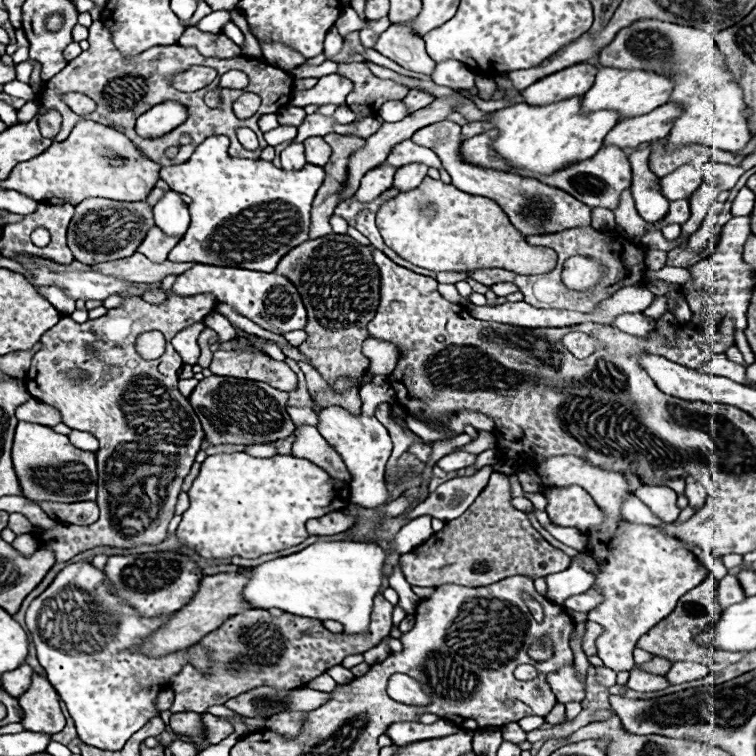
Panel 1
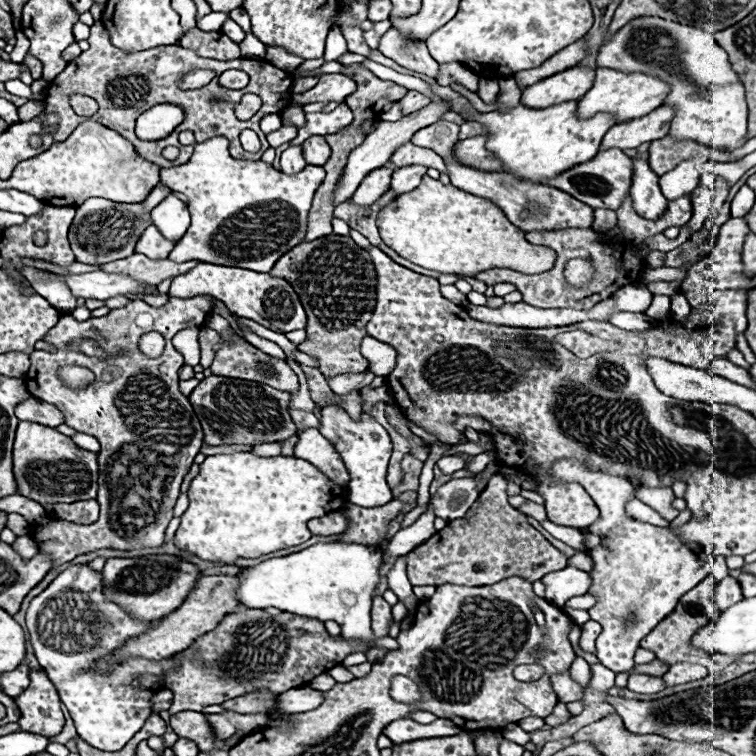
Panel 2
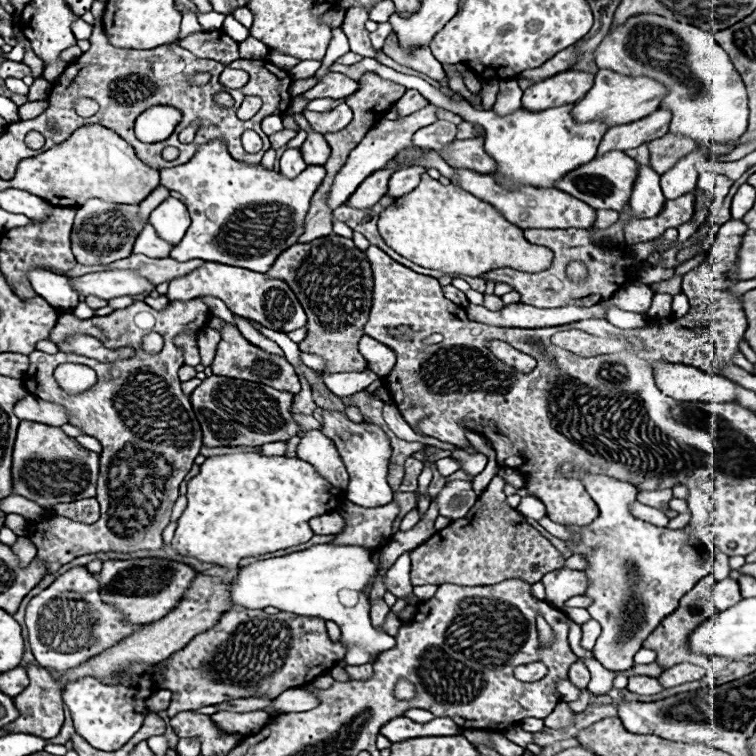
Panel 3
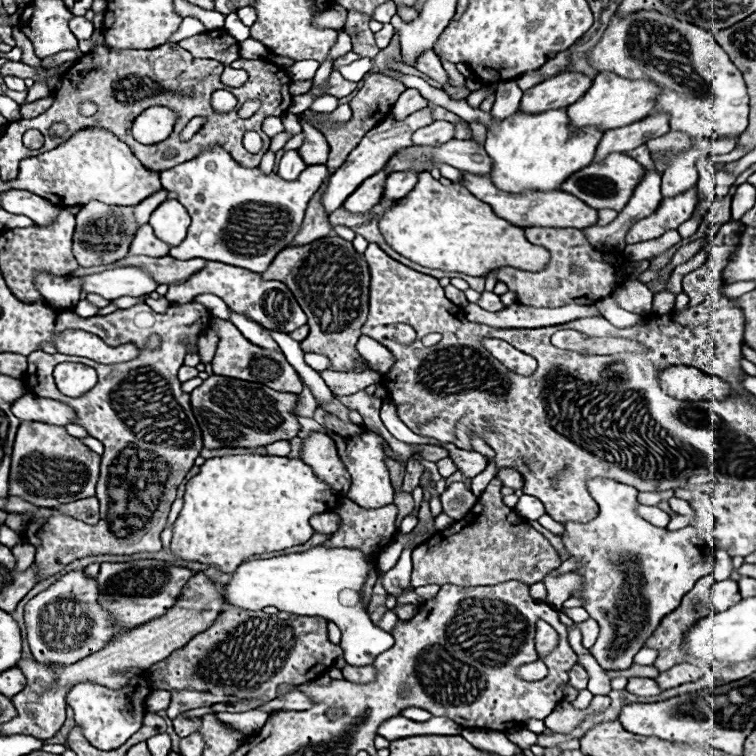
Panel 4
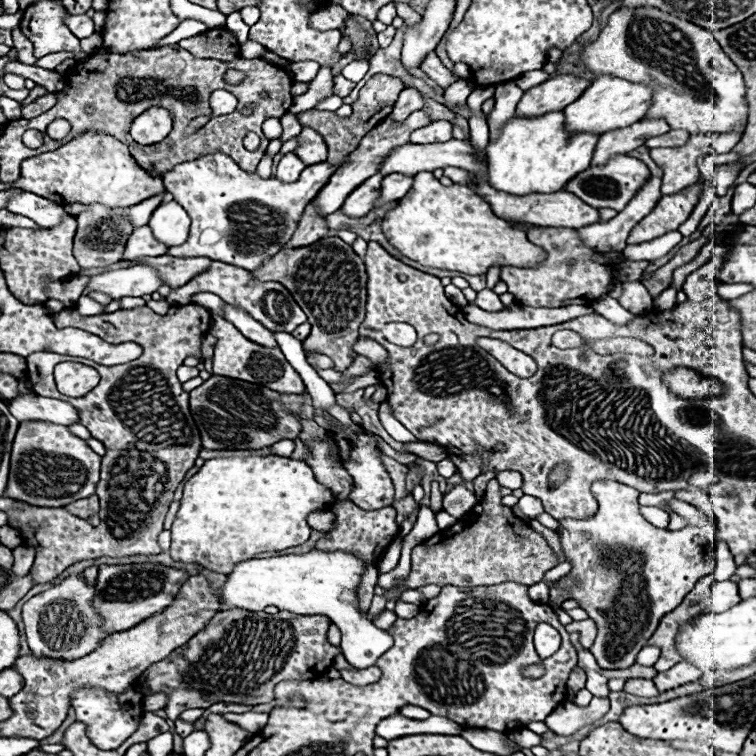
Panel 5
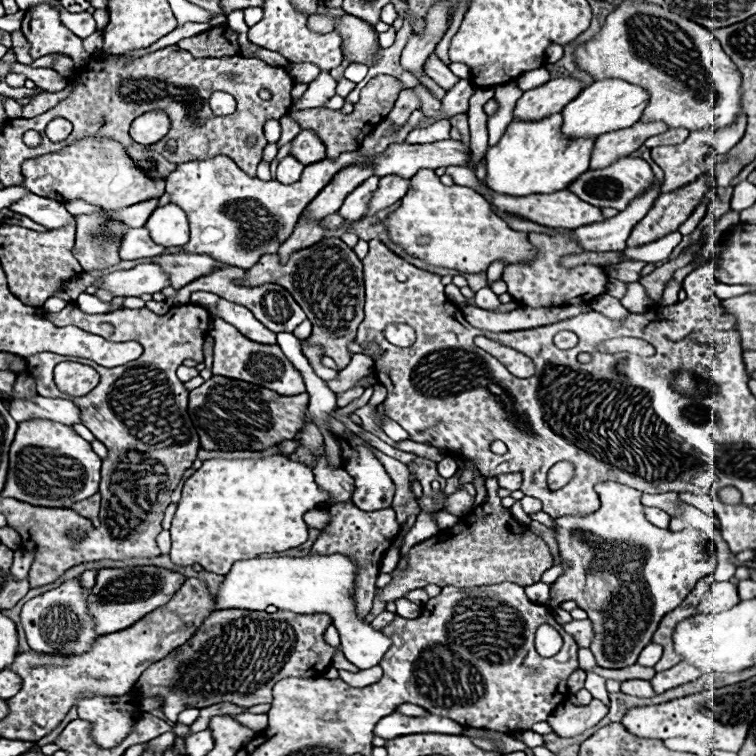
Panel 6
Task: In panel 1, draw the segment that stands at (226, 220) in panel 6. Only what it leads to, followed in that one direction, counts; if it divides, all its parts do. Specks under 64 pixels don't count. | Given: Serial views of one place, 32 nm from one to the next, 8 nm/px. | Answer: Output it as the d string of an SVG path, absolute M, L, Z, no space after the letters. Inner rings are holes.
M210 136L196 146L188 162L176 166L164 166L160 178L180 194L190 196L190 228L182 240L172 248L168 260L172 262L208 262L212 266L248 266L248 270L268 270L276 268L276 262L288 254L288 250L300 246L308 238L310 226L310 206L314 192L324 180L324 168L306 164L298 172L284 172L264 160L244 160L232 158L226 150L226 136Z

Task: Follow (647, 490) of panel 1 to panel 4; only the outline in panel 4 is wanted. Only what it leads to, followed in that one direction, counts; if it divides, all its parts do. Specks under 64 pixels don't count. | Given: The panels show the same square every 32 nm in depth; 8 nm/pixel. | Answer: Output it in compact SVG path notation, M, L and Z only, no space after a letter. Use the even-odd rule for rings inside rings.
M664 490L664 492L640 492L638 494L638 502L640 504L646 504L646 506L656 506L656 508L662 508L664 512L668 514L674 514L668 506L668 500L674 496L672 490Z

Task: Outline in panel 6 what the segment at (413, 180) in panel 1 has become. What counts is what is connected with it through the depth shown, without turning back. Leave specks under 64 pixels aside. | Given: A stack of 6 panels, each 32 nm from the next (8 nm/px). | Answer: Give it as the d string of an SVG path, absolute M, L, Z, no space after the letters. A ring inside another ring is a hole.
M388 174L388 178L380 178L378 190L376 190L376 194L372 196L372 200L368 202L368 208L366 208L366 212L362 214L362 218L374 216L376 212L380 212L380 210L392 206L394 202L402 200L402 196L408 192L408 182L410 182L410 180L404 180L404 178L392 176L392 174Z

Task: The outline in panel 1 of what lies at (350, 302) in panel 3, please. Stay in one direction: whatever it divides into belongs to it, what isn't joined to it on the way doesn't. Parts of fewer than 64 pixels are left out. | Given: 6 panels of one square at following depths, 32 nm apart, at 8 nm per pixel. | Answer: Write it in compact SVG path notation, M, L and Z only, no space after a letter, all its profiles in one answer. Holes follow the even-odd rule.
M328 234L324 238L308 240L296 250L290 250L280 258L274 274L284 274L302 296L302 302L308 310L308 338L298 346L302 354L312 360L312 366L324 376L326 382L334 382L340 376L362 376L368 372L368 358L362 356L362 342L370 336L366 326L374 318L380 300L380 274L372 260L372 246L360 246L354 238L342 234Z

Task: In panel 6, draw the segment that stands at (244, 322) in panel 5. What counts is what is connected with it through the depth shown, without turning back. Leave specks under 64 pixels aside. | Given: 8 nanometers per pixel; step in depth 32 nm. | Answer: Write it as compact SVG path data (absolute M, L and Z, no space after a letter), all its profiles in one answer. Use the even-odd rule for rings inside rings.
M220 298L216 302L214 308L208 308L214 316L218 318L224 318L228 324L236 326L246 338L254 340L254 342L260 342L260 344L276 344L276 332L268 330L260 320L254 318L254 314L240 306L240 304L232 304L224 298Z

